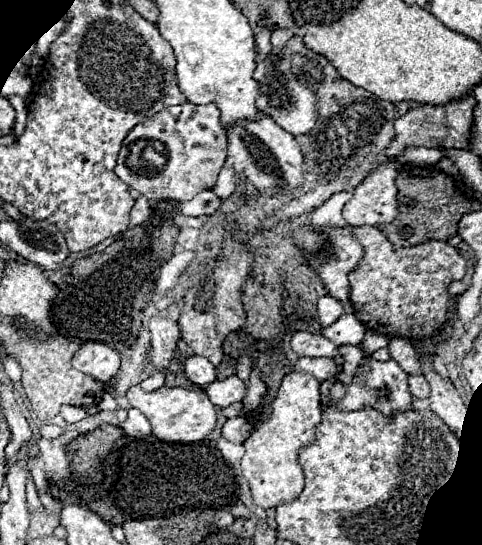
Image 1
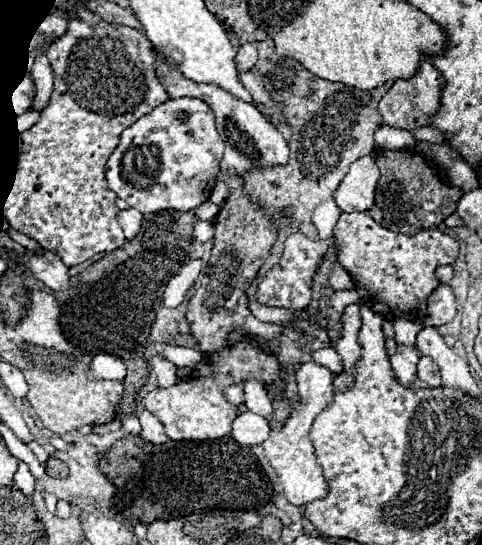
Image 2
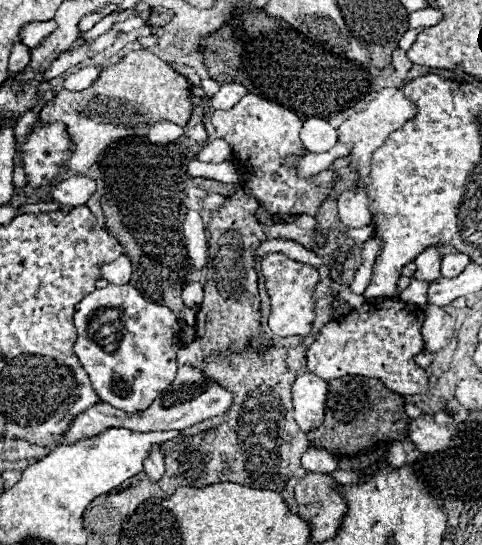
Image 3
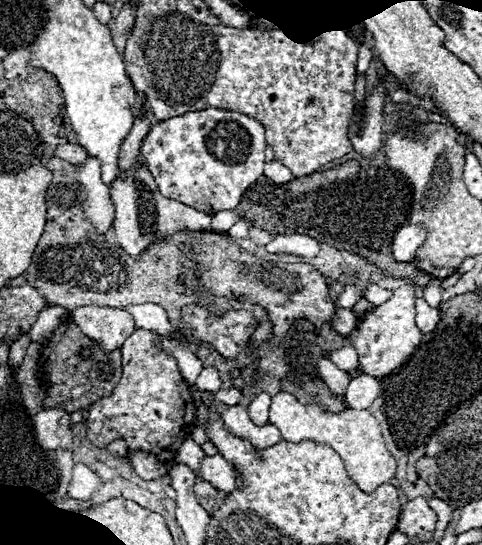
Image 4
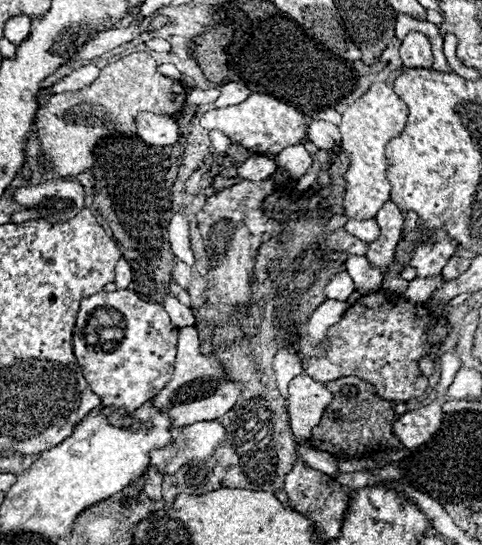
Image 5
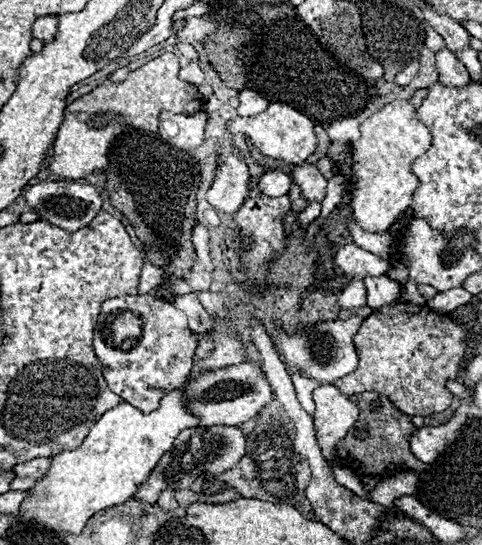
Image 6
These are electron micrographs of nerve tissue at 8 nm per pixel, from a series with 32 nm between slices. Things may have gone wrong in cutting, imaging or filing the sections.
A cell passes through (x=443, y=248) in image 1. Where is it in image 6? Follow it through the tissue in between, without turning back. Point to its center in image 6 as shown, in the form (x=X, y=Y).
(x=406, y=352)

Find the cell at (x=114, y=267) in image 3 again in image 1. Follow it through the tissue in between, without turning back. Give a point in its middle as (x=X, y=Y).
(x=142, y=210)

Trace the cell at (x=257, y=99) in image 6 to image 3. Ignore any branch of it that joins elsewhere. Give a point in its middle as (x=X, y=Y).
(x=230, y=94)

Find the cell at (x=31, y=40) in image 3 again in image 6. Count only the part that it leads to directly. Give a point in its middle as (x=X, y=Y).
(x=44, y=29)

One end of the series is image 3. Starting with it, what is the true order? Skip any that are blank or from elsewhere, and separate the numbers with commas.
3, 2, 4, 5, 1, 6

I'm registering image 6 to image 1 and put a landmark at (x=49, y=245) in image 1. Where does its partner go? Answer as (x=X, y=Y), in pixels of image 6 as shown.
(x=81, y=205)

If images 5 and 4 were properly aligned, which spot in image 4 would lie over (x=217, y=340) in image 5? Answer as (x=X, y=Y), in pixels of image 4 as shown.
(x=190, y=250)

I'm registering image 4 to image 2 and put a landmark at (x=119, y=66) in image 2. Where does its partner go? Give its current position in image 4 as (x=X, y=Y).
(x=163, y=62)

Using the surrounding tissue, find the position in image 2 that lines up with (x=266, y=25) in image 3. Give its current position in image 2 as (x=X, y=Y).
(x=156, y=507)

